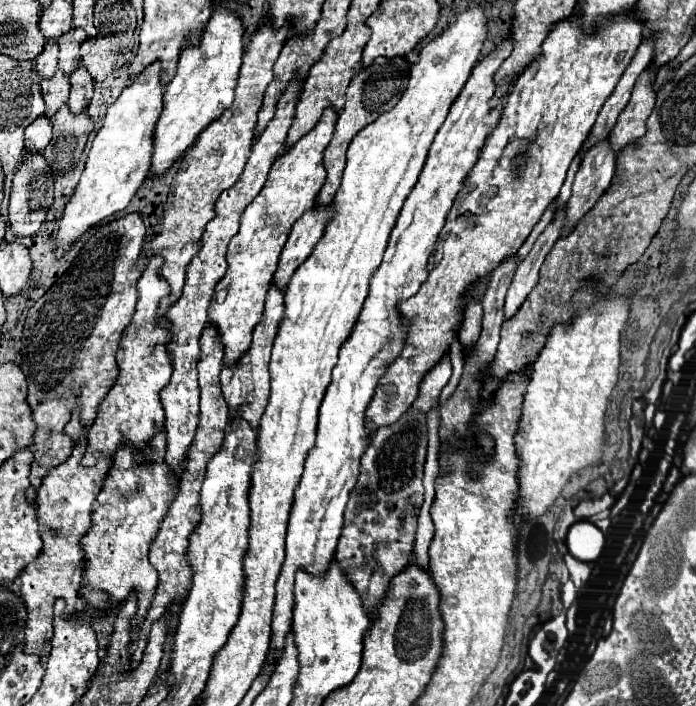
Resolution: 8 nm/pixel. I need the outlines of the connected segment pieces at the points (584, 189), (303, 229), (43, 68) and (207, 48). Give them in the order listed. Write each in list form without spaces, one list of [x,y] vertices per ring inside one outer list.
[[[608,140],[596,144],[580,164],[580,170],[572,184],[572,196],[566,204],[566,222],[562,226],[562,234],[566,236],[574,230],[574,226],[582,220],[584,214],[594,208],[594,202],[606,192],[614,176],[614,150]]]
[[[332,206],[322,208],[312,208],[310,212],[306,212],[294,226],[290,232],[290,238],[280,254],[278,260],[278,270],[274,274],[274,286],[278,290],[286,290],[292,274],[296,272],[296,268],[310,256],[310,252],[314,250],[316,242],[322,238],[322,232],[326,228],[326,224],[330,222],[330,212]]]
[[[46,42],[42,54],[34,60],[36,62],[36,70],[42,78],[50,78],[56,68],[58,68],[58,42]]]
[[[218,6],[208,20],[200,46],[186,44],[178,60],[178,72],[164,90],[164,110],[154,128],[154,154],[148,178],[160,178],[196,142],[200,132],[220,118],[234,102],[236,80],[244,54],[242,22],[226,6]]]

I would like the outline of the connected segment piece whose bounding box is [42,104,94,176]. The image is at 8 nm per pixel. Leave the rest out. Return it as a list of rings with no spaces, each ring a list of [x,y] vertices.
[[[68,104],[58,110],[54,116],[52,140],[42,152],[56,176],[66,176],[76,168],[92,128],[92,118],[86,114],[72,114]]]

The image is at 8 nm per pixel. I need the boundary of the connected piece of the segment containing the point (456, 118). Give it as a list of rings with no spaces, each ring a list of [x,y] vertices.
[[[506,38],[472,70],[470,80],[466,82],[460,96],[454,100],[446,122],[434,138],[434,144],[428,152],[428,162],[424,164],[418,184],[404,202],[398,222],[390,234],[384,260],[370,280],[370,294],[366,298],[358,324],[354,326],[354,332],[340,350],[340,360],[332,372],[332,384],[328,386],[326,398],[320,404],[316,444],[306,458],[302,480],[294,492],[294,504],[286,536],[286,560],[276,582],[276,606],[268,660],[270,664],[274,664],[282,656],[286,634],[290,634],[292,630],[296,572],[304,570],[312,576],[324,576],[324,570],[328,570],[330,560],[334,560],[348,494],[356,484],[360,458],[370,442],[366,438],[366,408],[374,396],[378,380],[382,378],[388,362],[392,362],[392,358],[400,354],[406,338],[406,326],[396,306],[400,300],[414,296],[420,290],[420,284],[426,280],[428,258],[444,226],[444,218],[452,208],[456,194],[464,186],[470,168],[476,164],[488,134],[496,128],[500,120],[506,100],[502,100],[496,108],[490,108],[488,102],[496,92],[494,74],[498,72],[500,64],[508,58],[510,52],[512,40]]]

